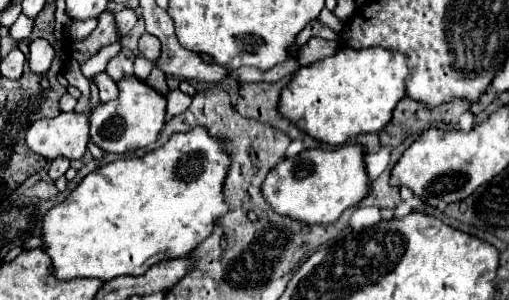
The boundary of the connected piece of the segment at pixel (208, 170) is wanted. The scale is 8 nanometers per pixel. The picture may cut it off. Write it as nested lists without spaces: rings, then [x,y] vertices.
[[[192,129],[188,133],[176,133],[170,137],[170,141],[166,145],[162,145],[156,151],[146,153],[144,157],[128,157],[128,159],[118,159],[114,163],[102,165],[96,171],[88,173],[78,187],[58,205],[54,205],[44,217],[42,217],[42,249],[48,253],[50,257],[50,271],[56,279],[60,281],[70,281],[76,277],[94,277],[100,281],[110,281],[116,275],[142,275],[146,273],[154,263],[166,261],[166,259],[178,259],[178,257],[186,257],[200,241],[204,241],[204,237],[208,237],[208,233],[212,233],[212,221],[216,221],[216,217],[224,215],[228,209],[228,205],[224,203],[224,195],[222,195],[222,181],[228,173],[228,155],[222,151],[220,141],[216,141],[214,137],[208,137],[208,133],[204,133],[204,129]]]

